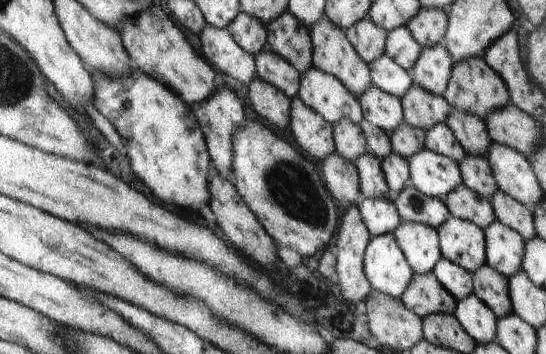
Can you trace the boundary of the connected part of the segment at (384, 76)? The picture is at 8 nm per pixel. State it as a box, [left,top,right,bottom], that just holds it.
[368,52,413,97]

